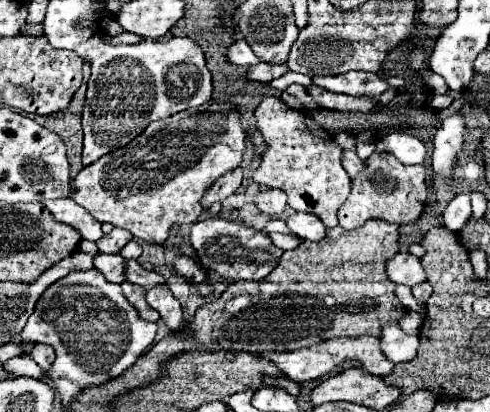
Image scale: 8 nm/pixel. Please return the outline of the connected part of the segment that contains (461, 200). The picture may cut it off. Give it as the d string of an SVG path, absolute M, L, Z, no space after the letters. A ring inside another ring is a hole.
M457 195L449 201L443 211L443 225L451 231L459 231L459 225L465 225L467 217L471 215L471 201L469 195Z

